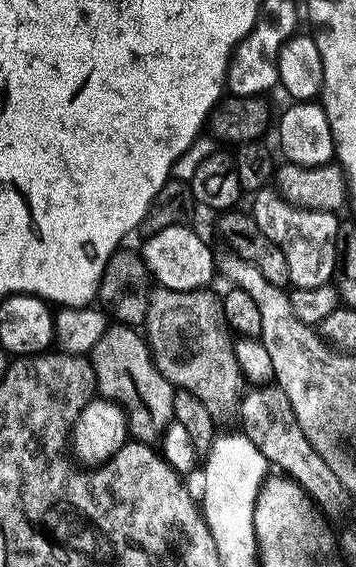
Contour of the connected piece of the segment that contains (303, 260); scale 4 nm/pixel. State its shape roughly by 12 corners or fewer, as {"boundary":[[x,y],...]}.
{"boundary":[[272,186],[253,220],[287,257],[293,287],[330,282],[338,216],[305,211]]}

